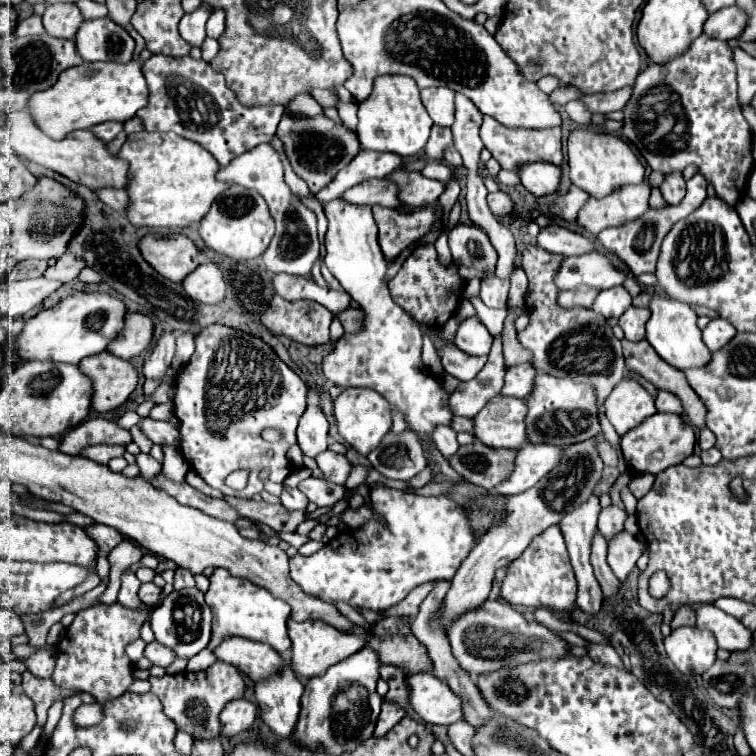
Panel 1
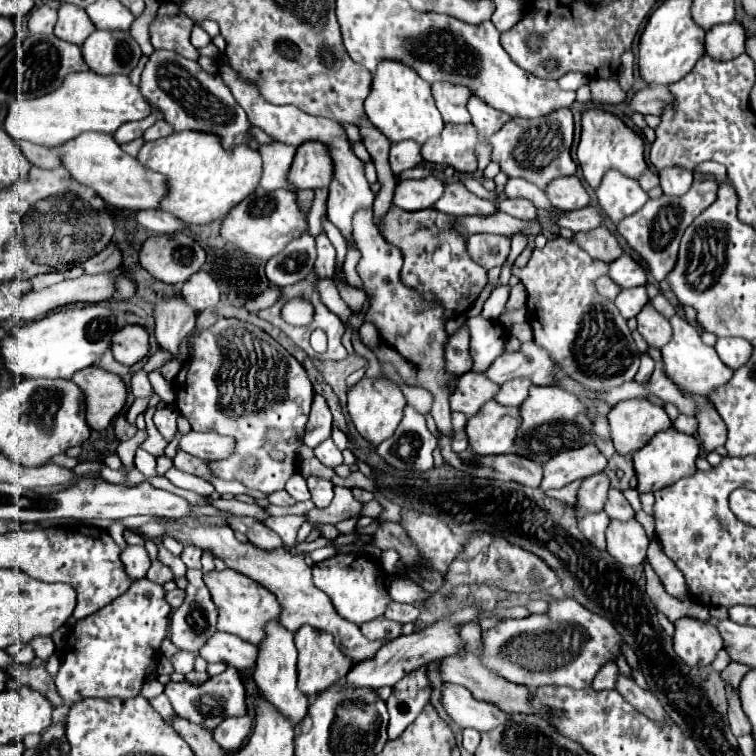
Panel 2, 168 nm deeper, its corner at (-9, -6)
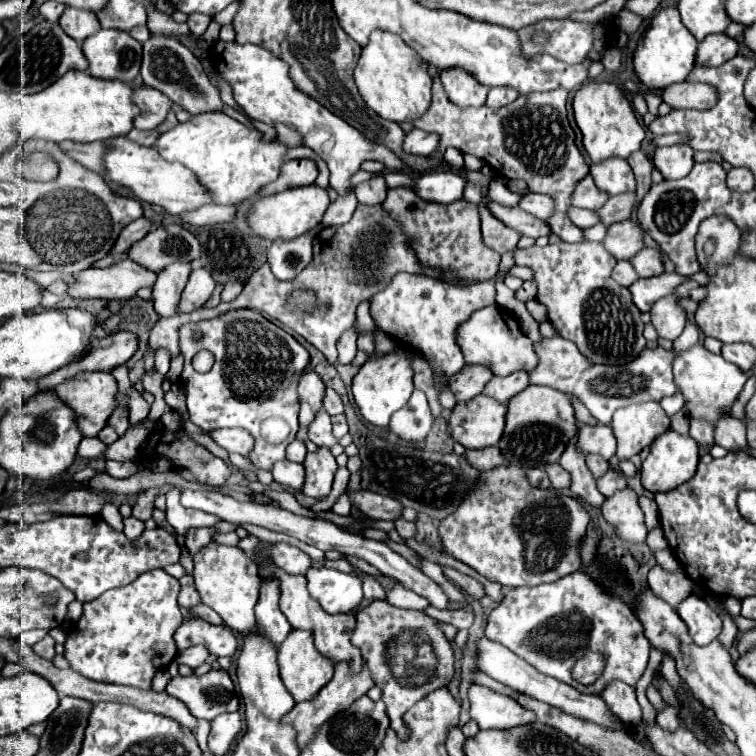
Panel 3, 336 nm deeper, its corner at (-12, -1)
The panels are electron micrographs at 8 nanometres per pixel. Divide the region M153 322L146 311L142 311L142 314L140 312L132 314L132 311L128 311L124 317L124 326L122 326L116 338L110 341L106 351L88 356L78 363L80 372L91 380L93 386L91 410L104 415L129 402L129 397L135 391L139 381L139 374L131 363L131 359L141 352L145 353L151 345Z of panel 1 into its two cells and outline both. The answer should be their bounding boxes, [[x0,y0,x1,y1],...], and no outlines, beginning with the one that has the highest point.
[[106,311,153,361],[78,352,139,415]]

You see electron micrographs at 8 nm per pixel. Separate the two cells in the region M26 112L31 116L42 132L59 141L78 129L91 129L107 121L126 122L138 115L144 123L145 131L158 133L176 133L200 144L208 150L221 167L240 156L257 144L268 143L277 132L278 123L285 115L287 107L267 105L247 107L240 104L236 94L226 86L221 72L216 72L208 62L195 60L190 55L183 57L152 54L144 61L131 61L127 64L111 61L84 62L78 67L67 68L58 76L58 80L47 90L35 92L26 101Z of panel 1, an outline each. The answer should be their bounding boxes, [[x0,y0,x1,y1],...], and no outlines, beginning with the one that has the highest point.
[[137,54,287,167],[26,61,148,141]]

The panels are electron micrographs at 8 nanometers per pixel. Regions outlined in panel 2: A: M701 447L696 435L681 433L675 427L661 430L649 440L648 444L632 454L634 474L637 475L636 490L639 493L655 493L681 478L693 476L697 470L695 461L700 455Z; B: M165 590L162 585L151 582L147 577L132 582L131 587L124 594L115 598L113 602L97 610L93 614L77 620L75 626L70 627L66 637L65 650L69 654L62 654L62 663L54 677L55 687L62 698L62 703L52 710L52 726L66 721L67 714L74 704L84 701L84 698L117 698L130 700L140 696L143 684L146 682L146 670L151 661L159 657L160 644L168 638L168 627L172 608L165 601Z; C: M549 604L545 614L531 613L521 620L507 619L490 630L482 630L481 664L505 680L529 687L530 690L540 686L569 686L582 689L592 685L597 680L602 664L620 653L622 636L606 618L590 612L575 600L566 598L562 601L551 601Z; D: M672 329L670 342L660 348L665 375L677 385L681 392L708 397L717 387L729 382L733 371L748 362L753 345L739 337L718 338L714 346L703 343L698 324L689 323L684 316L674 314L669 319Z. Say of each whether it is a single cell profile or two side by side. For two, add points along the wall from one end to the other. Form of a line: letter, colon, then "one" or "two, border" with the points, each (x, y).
A: one
B: one
C: one
D: two, border (714, 346), (718, 357), (732, 371)

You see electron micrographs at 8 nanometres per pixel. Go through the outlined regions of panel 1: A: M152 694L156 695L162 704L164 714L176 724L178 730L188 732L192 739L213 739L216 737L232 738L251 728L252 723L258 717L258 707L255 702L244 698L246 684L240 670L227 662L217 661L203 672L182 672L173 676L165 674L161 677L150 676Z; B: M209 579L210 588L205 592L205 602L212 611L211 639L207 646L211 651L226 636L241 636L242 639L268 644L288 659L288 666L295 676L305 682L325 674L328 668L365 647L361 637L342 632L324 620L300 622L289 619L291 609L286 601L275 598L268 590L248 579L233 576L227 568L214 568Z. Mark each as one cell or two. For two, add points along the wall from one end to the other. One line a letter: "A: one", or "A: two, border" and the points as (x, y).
A: two, border (243, 697), (232, 699), (219, 712), (220, 737)
B: two, border (289, 619), (286, 622), (286, 631), (290, 643), (289, 658)

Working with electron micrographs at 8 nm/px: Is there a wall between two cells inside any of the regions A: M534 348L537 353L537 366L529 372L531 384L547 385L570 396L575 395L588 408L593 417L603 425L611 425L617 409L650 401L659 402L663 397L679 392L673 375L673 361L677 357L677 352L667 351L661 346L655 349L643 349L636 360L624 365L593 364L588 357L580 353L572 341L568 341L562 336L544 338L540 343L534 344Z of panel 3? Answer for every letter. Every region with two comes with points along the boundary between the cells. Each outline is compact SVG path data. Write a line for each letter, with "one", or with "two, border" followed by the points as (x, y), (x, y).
A: one

